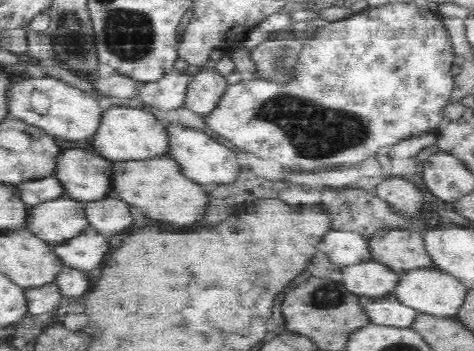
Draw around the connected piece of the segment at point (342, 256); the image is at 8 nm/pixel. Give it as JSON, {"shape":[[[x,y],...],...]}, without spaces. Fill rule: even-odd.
{"shape":[[[333,228],[329,230],[328,234],[324,235],[321,241],[322,245],[327,245],[327,251],[322,251],[327,253],[331,257],[331,261],[337,263],[336,265],[355,265],[371,260],[372,253],[368,238],[352,231]]]}

